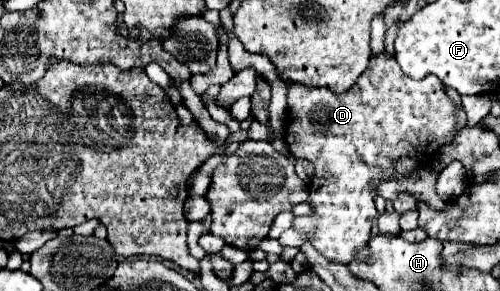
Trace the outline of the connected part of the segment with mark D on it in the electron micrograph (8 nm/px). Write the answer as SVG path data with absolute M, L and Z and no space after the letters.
M383 51L383 53L379 53L379 55L371 55L369 67L361 73L361 77L355 81L355 85L353 85L349 91L345 91L345 95L339 95L339 93L335 93L335 91L331 91L331 89L325 89L325 87L313 87L313 89L311 89L311 87L301 85L301 83L291 83L291 85L287 85L287 113L289 113L291 123L289 123L289 129L285 129L285 143L287 143L287 147L289 147L289 151L291 151L293 157L307 159L307 161L311 161L311 163L315 165L315 181L319 183L319 185L309 185L309 203L311 203L311 207L313 207L313 213L311 213L309 217L295 217L293 227L295 227L297 231L315 231L315 237L311 239L311 245L313 245L323 257L327 257L329 261L345 263L345 265L347 265L349 261L353 261L353 257L357 255L357 251L363 249L363 247L367 245L369 237L371 237L371 227L373 227L373 221L375 221L375 217L377 217L377 209L375 209L375 203L373 203L375 183L381 181L381 179L385 179L385 175L383 175L379 169L391 169L393 163L395 163L397 159L401 159L401 157L417 157L421 163L431 163L431 161L425 161L425 159L429 157L429 151L431 151L431 157L435 157L435 155L437 155L437 149L439 149L443 143L449 143L449 141L451 141L453 129L461 129L461 125L465 125L465 113L463 113L463 111L457 113L453 101L451 101L451 99L447 97L447 93L445 93L445 87L441 85L441 81L437 81L435 75L427 75L427 77L423 77L423 79L419 79L419 81L417 81L417 79L411 79L409 75L405 75L405 73L401 71L401 67L397 65L397 61L395 61L387 51Z

